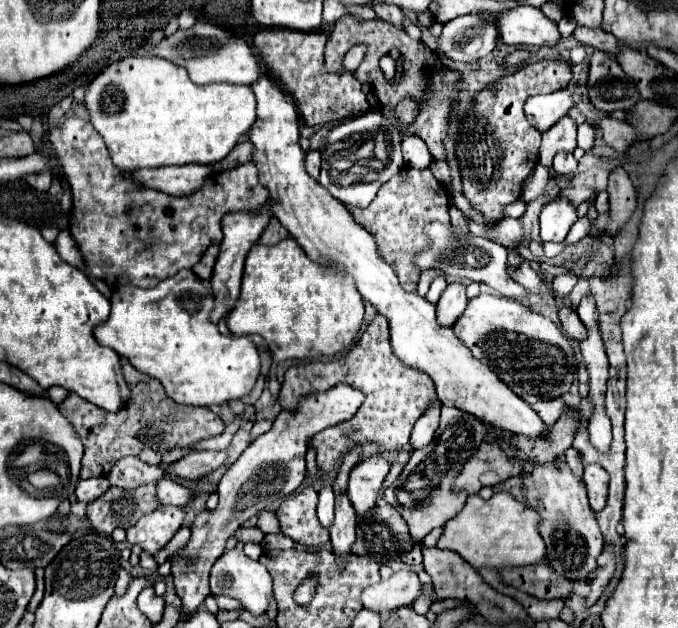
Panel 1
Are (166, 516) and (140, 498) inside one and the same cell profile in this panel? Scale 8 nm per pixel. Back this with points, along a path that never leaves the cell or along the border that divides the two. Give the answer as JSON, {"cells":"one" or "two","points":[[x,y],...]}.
{"cells":"two","points":[[126,530],[135,526],[142,516],[161,508],[161,505]]}

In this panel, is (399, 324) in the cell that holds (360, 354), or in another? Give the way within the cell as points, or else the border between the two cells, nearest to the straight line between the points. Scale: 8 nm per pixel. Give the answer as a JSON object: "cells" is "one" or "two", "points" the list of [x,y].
{"cells":"two","points":[[379,313],[388,319],[389,341],[393,353],[406,366],[416,367],[418,370],[421,370],[421,373],[426,373]]}

